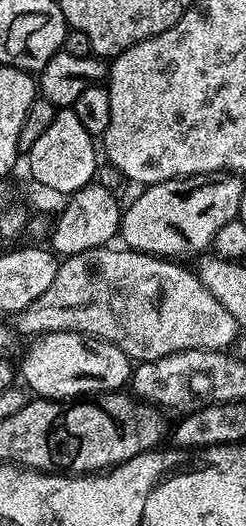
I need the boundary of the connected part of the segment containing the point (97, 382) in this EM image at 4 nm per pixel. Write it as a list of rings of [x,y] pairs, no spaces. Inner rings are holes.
[[[49,332],[38,335],[23,354],[21,382],[32,395],[56,400],[78,400],[109,390],[122,391],[131,381],[132,359],[112,342],[77,332]]]

